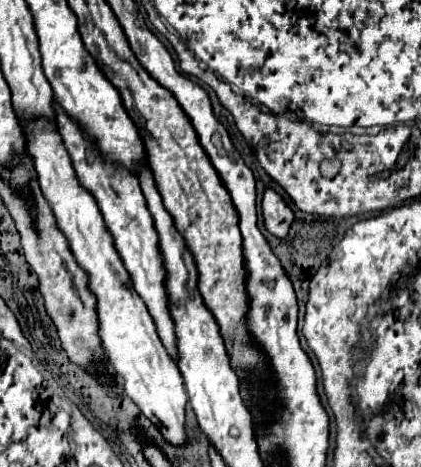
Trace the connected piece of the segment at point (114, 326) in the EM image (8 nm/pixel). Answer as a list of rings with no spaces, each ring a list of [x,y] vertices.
[[[33,126],[33,130],[25,130],[25,134],[27,150],[35,158],[35,170],[39,174],[41,192],[49,202],[57,226],[65,234],[77,264],[89,276],[89,290],[97,300],[99,338],[109,358],[109,366],[121,378],[125,394],[141,408],[141,412],[153,424],[159,426],[163,436],[173,444],[185,442],[187,390],[183,376],[175,360],[163,348],[145,302],[137,296],[131,286],[131,278],[123,268],[123,262],[113,246],[113,238],[105,228],[95,198],[83,186],[79,186],[79,180],[71,166],[71,158],[55,126]]]

